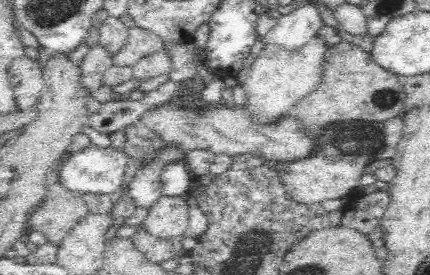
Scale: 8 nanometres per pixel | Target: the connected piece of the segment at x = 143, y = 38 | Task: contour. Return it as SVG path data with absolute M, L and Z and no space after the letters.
M135 25L129 28L126 47L112 60L116 66L132 67L135 63L143 60L144 57L154 55L162 49L165 49L165 43L160 36Z

